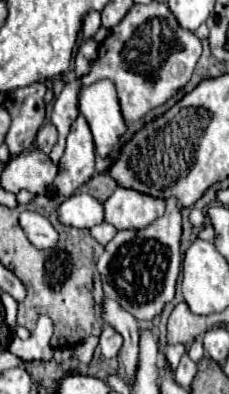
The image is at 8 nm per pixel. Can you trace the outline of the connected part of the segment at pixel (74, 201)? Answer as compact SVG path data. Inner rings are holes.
M78 192L64 200L64 204L58 208L58 216L62 224L74 228L92 228L104 222L104 208L96 198Z

